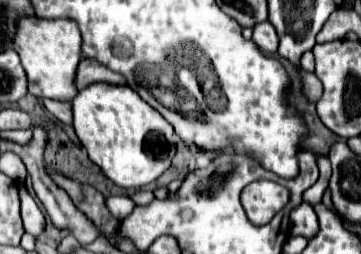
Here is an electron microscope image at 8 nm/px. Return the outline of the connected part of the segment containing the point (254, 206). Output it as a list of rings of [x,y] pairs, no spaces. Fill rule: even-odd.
[[[253,181],[243,189],[241,203],[253,225],[265,225],[281,211],[281,185],[275,181]]]

